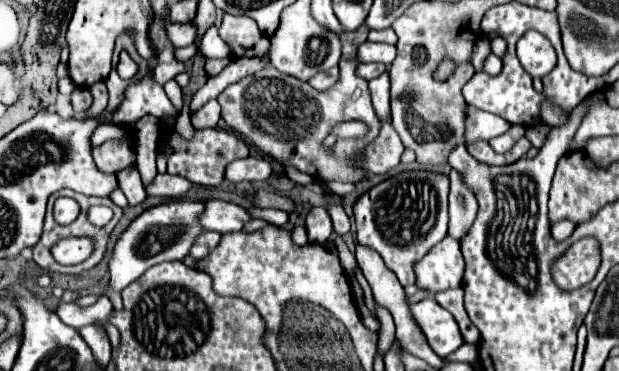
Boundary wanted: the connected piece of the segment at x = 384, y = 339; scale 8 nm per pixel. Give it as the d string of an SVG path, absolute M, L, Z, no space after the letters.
M379 306L377 308L377 318L381 322L381 332L378 333L377 350L381 354L385 354L393 342L395 342L395 324L393 324L393 316L387 312L387 308Z

